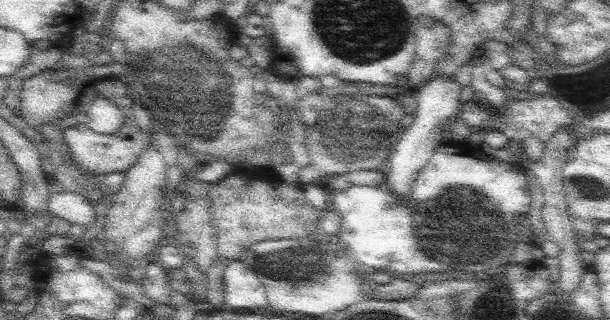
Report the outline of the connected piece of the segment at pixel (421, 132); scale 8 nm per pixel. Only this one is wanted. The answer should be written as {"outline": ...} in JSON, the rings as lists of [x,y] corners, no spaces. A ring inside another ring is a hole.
{"outline":[[[435,76],[419,87],[417,94],[418,104],[415,114],[415,121],[411,128],[401,129],[397,137],[395,137],[393,150],[389,160],[391,169],[386,177],[388,186],[390,187],[394,197],[408,197],[411,195],[417,175],[423,169],[424,165],[431,159],[435,150],[444,142],[441,134],[443,127],[447,121],[453,120],[453,115],[461,110],[461,93],[462,85],[458,82],[457,77],[450,79],[447,77]]]}

